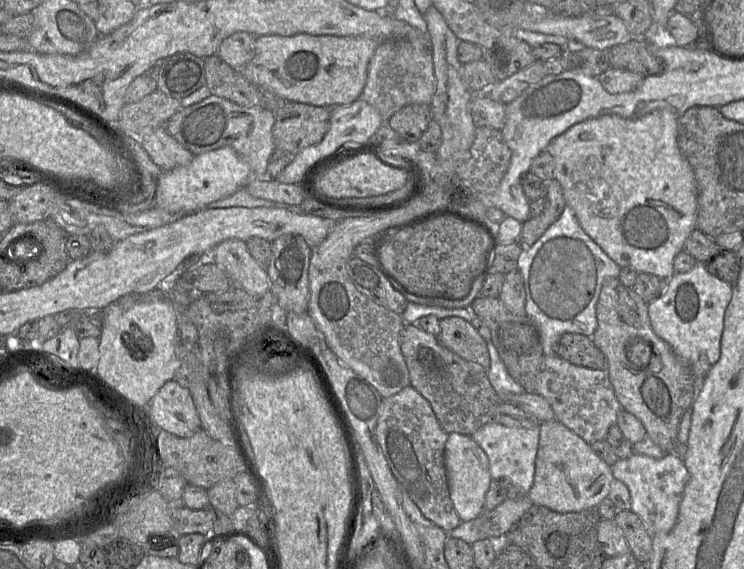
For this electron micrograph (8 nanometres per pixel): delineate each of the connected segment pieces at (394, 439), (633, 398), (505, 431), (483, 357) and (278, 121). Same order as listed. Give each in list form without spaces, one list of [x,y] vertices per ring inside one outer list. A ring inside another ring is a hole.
[[[411,385],[383,398],[379,406],[376,436],[392,474],[424,517],[445,532],[455,529],[462,521],[450,498],[444,464],[444,449],[449,434],[440,426],[430,403]]]
[[[608,278],[603,283],[596,304],[596,317],[597,328],[592,340],[607,359],[607,373],[617,400],[623,409],[641,421],[648,437],[656,445],[666,453],[674,453],[681,418],[692,407],[699,393],[699,385],[691,368],[653,331],[648,303],[631,287],[625,286],[619,278]]]
[[[488,423],[471,435],[483,449],[489,461],[489,472],[493,480],[507,479],[522,495],[528,495],[535,474],[535,461],[539,446],[540,425],[532,428],[506,427],[500,423]]]
[[[447,317],[440,319],[440,328],[437,338],[442,346],[467,361],[489,369],[490,356],[486,341],[471,322],[460,317]]]
[[[286,101],[274,112],[273,138],[276,148],[296,155],[320,143],[330,129],[331,109]]]

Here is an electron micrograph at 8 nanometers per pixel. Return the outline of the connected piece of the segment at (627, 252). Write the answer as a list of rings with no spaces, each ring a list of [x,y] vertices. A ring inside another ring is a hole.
[[[656,109],[634,118],[618,115],[605,115],[591,118],[571,126],[566,132],[555,137],[546,150],[554,159],[554,179],[563,190],[566,205],[570,206],[586,234],[621,268],[634,268],[638,273],[647,272],[662,279],[670,279],[675,274],[674,259],[684,250],[685,242],[696,228],[698,195],[695,176],[687,160],[681,154],[677,144],[678,116],[669,109]]]

